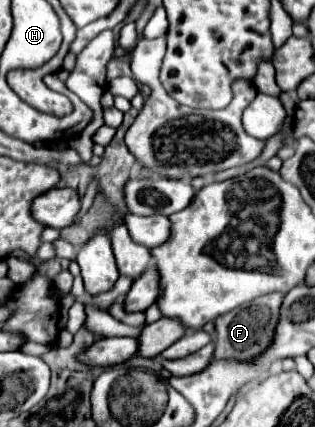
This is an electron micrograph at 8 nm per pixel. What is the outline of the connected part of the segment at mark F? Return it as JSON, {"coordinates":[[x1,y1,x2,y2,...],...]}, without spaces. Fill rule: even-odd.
{"coordinates":[[269,293,269,295,257,297,255,301,251,301,241,309,235,309,217,317,215,319,215,329,217,329,215,359,237,359,237,361,257,359,273,343,283,297,285,297,283,293]]}

